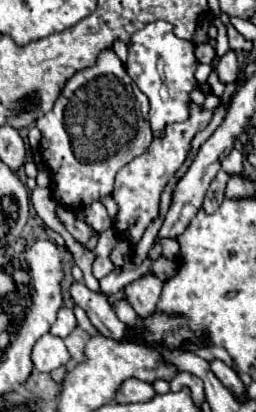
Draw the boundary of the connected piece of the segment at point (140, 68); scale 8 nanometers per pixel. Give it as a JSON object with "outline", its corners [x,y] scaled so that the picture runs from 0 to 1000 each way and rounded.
{"outline":[[[609,49],[594,58],[570,58],[516,87],[516,102],[500,112],[492,170],[523,204],[586,243],[586,301],[602,330],[625,330],[648,301],[719,296],[734,286],[734,228],[742,218],[773,214],[773,199],[758,189],[766,155],[773,146],[758,136],[758,107],[688,92],[664,53]]]}

